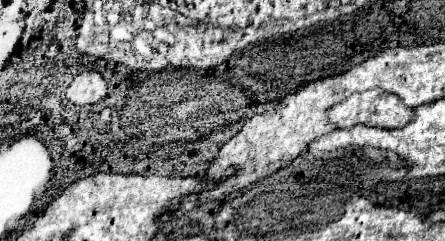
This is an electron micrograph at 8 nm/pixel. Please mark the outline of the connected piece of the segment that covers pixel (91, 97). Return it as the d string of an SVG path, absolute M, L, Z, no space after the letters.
M82 72L78 74L72 84L66 90L66 96L70 102L78 104L78 106L86 106L86 104L96 104L100 100L106 98L106 80L100 72Z

